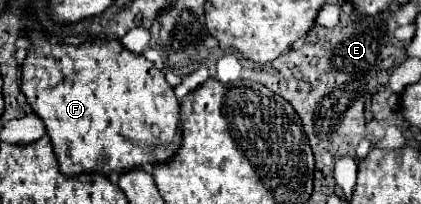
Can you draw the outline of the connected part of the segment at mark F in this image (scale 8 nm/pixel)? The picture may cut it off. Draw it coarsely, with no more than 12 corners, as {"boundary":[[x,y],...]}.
{"boundary":[[28,33],[22,93],[60,171],[180,149],[180,103],[120,41]]}

